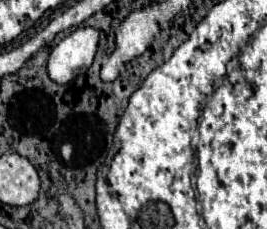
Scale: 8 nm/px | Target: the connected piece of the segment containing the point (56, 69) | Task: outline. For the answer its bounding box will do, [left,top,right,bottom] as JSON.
[47,27,99,83]

